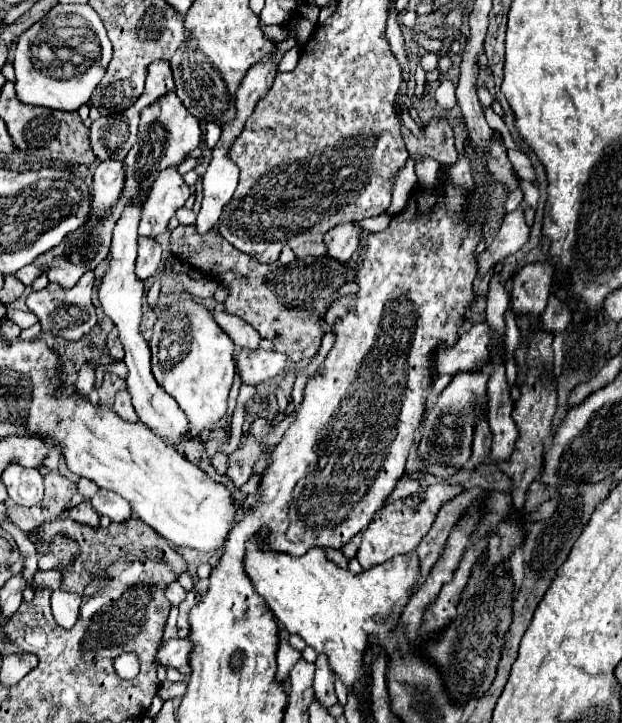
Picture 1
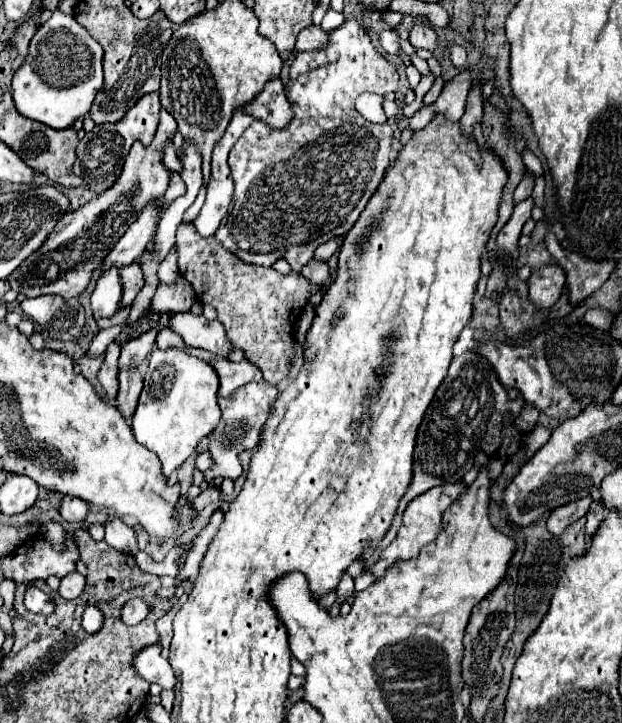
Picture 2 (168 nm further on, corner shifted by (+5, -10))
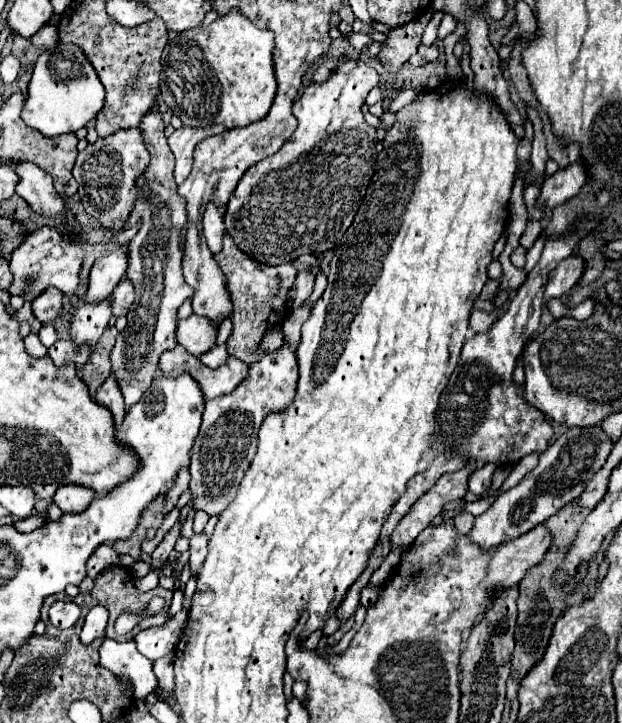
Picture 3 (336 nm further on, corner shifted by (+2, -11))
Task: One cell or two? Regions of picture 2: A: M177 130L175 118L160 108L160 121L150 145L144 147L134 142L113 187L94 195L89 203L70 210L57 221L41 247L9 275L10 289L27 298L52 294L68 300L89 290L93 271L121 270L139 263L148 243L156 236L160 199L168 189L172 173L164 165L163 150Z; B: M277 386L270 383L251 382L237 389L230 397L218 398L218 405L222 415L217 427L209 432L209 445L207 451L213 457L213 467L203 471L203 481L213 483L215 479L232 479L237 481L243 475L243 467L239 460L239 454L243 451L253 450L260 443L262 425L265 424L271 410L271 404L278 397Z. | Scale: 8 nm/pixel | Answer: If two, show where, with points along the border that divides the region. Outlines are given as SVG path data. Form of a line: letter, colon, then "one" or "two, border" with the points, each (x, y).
A: two, border (159, 200), (156, 199), (140, 211), (138, 217), (104, 257), (100, 268)
B: one

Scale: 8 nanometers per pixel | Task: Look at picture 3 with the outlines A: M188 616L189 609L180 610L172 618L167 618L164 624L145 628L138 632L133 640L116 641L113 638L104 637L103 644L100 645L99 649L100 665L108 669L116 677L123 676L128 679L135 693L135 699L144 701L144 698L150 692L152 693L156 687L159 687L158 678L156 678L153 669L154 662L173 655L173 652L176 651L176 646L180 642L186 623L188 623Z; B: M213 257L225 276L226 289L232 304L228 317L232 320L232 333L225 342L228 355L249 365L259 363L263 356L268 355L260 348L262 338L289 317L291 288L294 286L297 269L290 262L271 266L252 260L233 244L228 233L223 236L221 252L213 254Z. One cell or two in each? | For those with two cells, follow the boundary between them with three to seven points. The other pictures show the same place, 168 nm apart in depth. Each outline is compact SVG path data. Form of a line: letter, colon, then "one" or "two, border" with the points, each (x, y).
A: two, border (132, 641), (138, 650), (153, 662)
B: one

